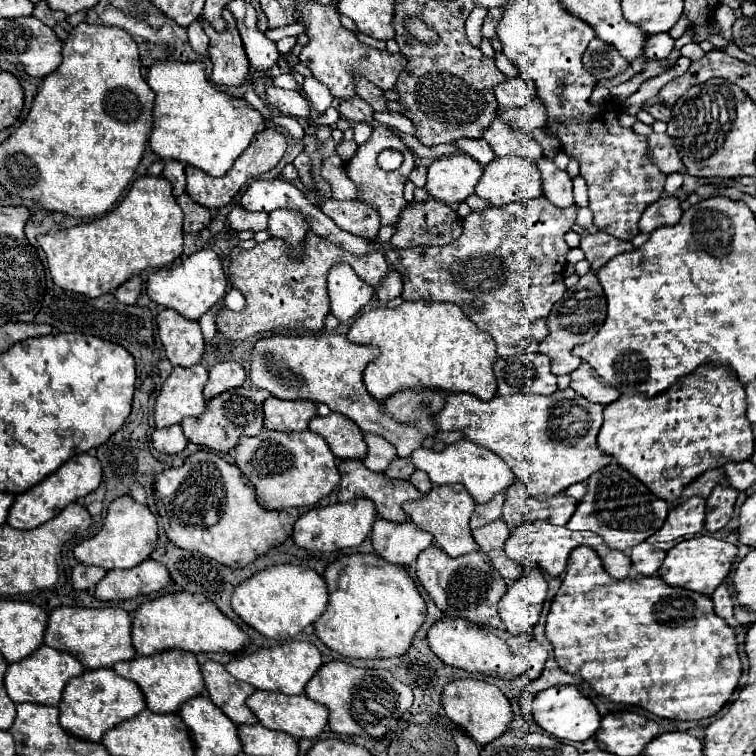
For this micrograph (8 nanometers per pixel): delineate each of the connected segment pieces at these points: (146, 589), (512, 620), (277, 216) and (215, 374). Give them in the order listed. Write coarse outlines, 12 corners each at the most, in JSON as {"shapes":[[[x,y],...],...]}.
{"shapes":[[[147,559],[107,571],[95,587],[101,601],[161,591],[167,569]],[[525,569],[499,601],[513,635],[529,633],[547,601],[541,569]],[[289,209],[269,215],[271,235],[299,247],[309,225]],[[235,361],[217,363],[203,389],[205,399],[241,387],[245,369]]]}

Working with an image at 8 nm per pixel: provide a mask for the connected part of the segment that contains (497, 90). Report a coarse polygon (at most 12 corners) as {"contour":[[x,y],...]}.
{"contour":[[521,77],[495,85],[501,109],[523,107],[537,97],[533,83]]}

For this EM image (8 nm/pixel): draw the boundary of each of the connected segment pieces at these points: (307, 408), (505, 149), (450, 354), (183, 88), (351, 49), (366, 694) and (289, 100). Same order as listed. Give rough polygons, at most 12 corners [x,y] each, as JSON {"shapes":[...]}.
{"shapes":[[[269,397],[265,429],[305,431],[317,415],[311,401]],[[497,117],[483,133],[495,157],[517,155],[529,161],[543,149],[525,133]],[[403,301],[355,319],[381,349],[363,383],[497,393],[495,341],[453,303]],[[159,61],[149,147],[223,177],[263,125],[203,63]],[[299,1],[309,43],[299,61],[333,97],[355,95],[351,71],[391,89],[405,57],[359,45],[335,5]],[[329,661],[305,695],[337,735],[385,737],[413,705],[389,671]],[[267,87],[267,105],[281,115],[309,117],[309,101],[299,91]]]}

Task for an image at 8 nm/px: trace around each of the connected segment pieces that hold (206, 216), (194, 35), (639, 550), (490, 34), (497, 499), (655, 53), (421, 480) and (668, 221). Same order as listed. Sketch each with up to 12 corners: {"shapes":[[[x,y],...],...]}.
{"shapes":[[[177,197],[185,215],[185,233],[197,233],[211,221],[209,209],[191,201]],[[199,19],[187,27],[189,43],[199,55],[207,55],[209,39]],[[651,543],[631,549],[633,571],[643,577],[657,575],[665,551]],[[489,9],[483,23],[483,37],[493,39],[503,9]],[[505,493],[475,505],[471,529],[499,519]],[[669,33],[649,35],[647,59],[665,59],[673,51]],[[423,471],[411,475],[411,483],[425,495],[431,491],[431,481]],[[673,195],[655,201],[639,221],[641,233],[677,225],[683,215]]]}

